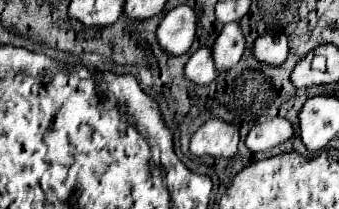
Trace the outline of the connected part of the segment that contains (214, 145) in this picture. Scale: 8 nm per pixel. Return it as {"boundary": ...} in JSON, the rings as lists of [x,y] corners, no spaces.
{"boundary":[[[209,119],[205,125],[197,129],[191,139],[191,153],[197,157],[213,155],[213,157],[233,157],[237,153],[239,143],[239,127],[227,123],[225,119]]]}

